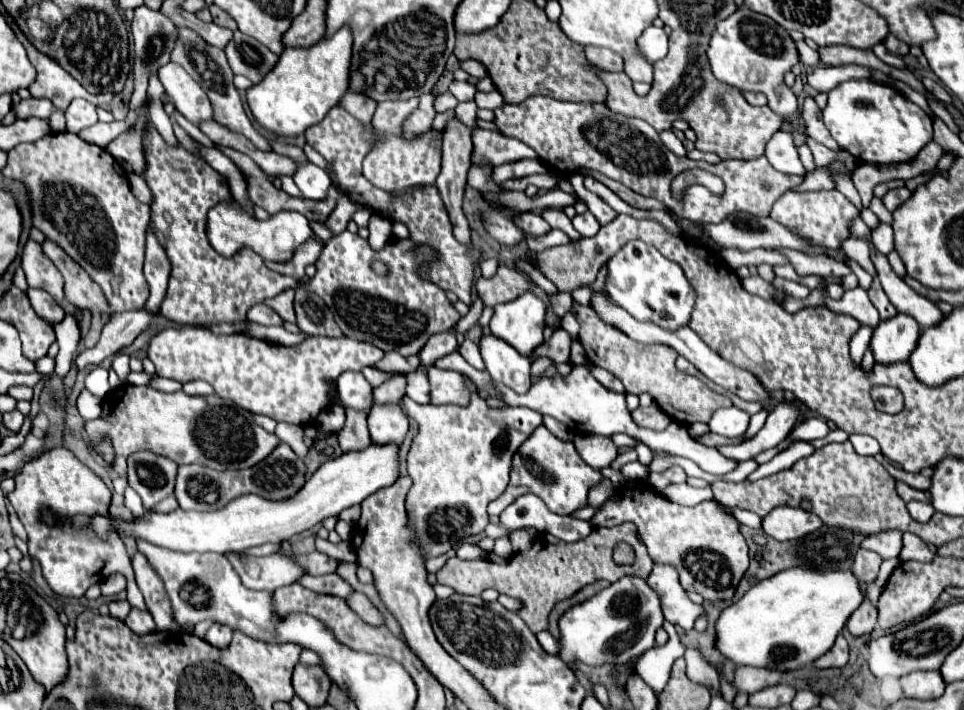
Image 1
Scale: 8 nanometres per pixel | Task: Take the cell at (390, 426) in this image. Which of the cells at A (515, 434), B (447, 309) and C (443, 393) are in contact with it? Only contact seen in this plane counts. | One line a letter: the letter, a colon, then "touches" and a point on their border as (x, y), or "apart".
A: touches (404, 411)
B: apart
C: apart

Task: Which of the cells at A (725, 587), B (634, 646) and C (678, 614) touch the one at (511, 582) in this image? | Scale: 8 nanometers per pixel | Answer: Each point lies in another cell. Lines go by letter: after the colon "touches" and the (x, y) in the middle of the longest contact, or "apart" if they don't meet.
A: touches (637, 533)
B: touches (628, 575)
C: touches (650, 571)

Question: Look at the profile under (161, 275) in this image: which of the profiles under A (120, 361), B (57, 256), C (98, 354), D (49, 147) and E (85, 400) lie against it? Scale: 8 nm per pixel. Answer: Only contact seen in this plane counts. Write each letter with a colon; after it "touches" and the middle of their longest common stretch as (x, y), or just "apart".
A: apart
B: apart
C: touches (149, 311)
D: touches (142, 268)
E: apart

